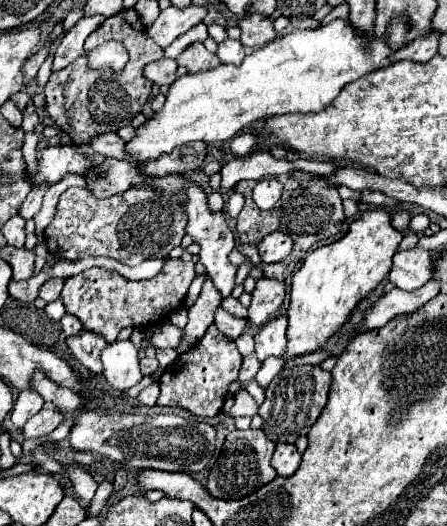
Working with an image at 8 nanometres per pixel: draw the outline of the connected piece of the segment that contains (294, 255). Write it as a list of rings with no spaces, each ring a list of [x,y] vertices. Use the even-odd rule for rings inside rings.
[[[279,175],[277,181],[283,183],[283,195],[281,199],[275,203],[273,209],[259,209],[253,199],[251,199],[251,191],[255,187],[257,181],[239,181],[235,185],[235,191],[239,191],[245,197],[245,205],[241,209],[241,217],[237,219],[237,235],[239,235],[239,243],[241,245],[257,245],[267,233],[271,231],[283,231],[285,235],[289,235],[293,239],[293,251],[289,253],[289,259],[283,259],[281,263],[277,263],[275,267],[265,267],[265,275],[273,277],[273,279],[281,279],[285,281],[287,277],[293,275],[297,263],[301,263],[305,259],[305,255],[319,245],[321,241],[335,237],[337,233],[341,233],[343,223],[345,223],[345,215],[343,215],[343,205],[341,205],[341,197],[337,193],[337,187],[325,179],[317,179],[317,181],[293,181],[293,177],[289,175]]]

